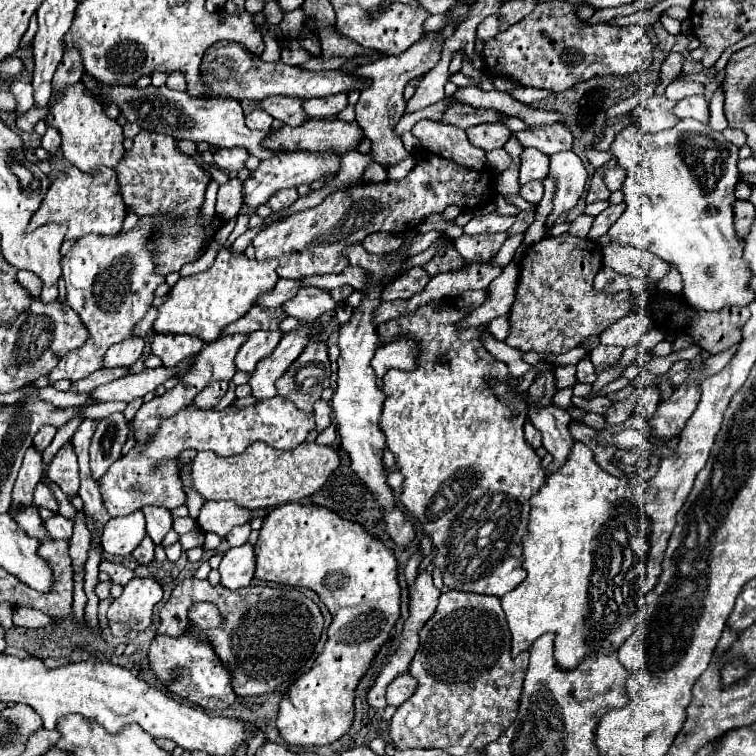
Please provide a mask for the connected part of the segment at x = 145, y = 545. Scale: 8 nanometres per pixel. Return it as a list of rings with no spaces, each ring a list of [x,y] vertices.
[[[145,537],[141,545],[133,551],[133,557],[137,559],[139,565],[149,565],[153,561],[153,551],[155,551],[155,543],[149,537]]]

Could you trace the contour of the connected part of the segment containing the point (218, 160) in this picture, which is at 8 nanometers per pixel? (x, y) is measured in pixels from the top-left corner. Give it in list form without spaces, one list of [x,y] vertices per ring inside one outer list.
[[[219,149],[213,155],[215,165],[219,169],[225,169],[225,171],[241,171],[241,169],[245,169],[247,157],[249,157],[247,149]]]

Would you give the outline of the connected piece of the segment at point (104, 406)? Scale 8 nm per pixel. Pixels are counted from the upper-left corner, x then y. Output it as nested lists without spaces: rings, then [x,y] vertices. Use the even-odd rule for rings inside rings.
[[[99,403],[99,405],[89,405],[85,411],[83,411],[83,417],[87,419],[103,419],[115,411],[123,411],[125,405],[123,403]]]

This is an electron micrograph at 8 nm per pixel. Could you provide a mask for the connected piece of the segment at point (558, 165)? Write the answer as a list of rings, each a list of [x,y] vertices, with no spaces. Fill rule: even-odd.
[[[557,153],[551,155],[551,171],[549,175],[555,179],[555,195],[553,195],[553,209],[545,223],[545,235],[549,235],[549,229],[557,223],[557,219],[573,209],[577,201],[585,193],[585,185],[589,179],[589,173],[583,165],[583,161],[573,153]]]

